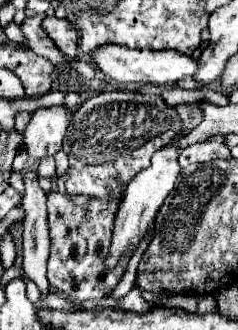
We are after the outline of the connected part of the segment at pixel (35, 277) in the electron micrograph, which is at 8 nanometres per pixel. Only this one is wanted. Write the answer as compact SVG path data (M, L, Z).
M25 173L25 221L23 221L23 271L25 279L35 281L41 299L49 295L47 283L47 259L49 259L49 227L47 227L47 197L37 183L35 173Z

